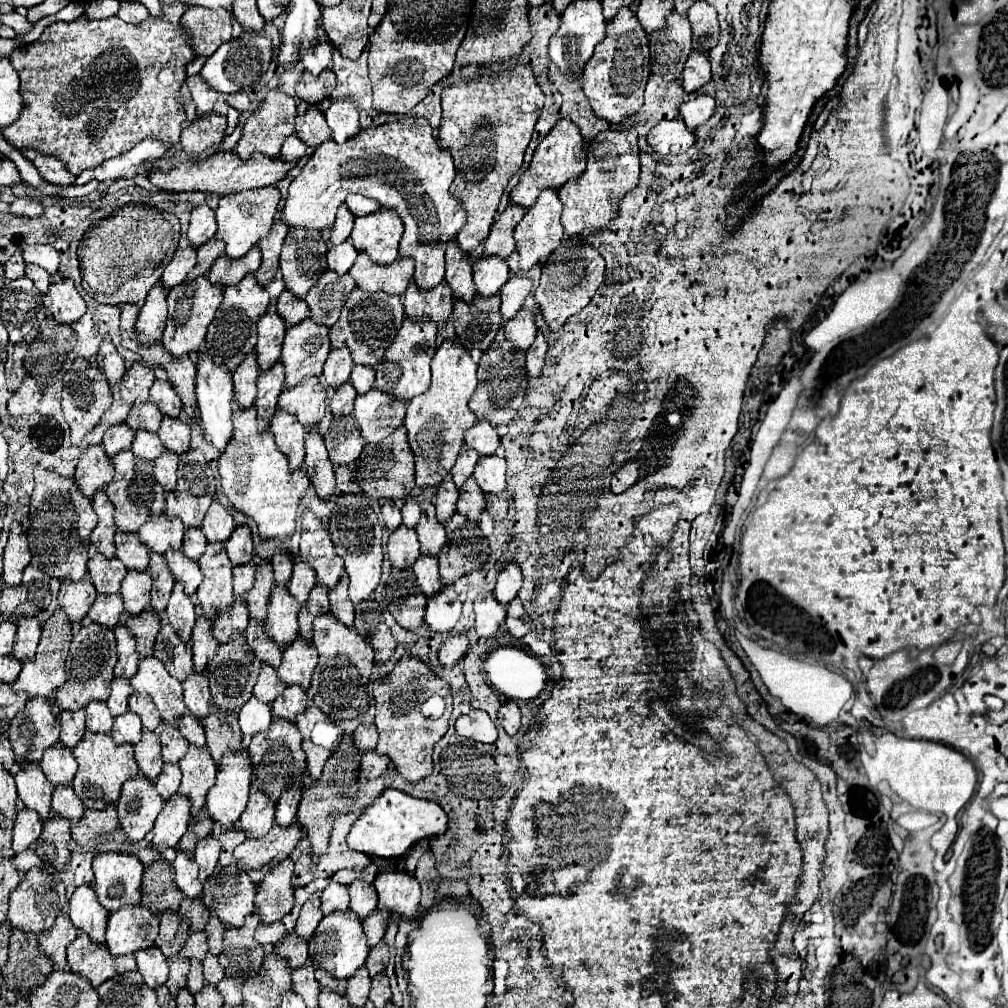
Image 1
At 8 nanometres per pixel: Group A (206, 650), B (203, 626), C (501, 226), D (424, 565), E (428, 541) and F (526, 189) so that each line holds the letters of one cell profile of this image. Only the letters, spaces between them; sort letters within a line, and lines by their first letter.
A B
C
D
E
F

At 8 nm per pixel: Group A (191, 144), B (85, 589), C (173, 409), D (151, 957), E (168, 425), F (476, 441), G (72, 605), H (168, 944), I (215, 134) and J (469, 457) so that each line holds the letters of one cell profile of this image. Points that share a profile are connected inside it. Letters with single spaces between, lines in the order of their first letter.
A I
B G
C
D
E
F
H
J

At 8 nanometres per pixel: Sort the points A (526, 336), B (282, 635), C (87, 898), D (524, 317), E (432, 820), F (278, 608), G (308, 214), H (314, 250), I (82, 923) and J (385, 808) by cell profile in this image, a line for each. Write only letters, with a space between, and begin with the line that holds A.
A D
B F
C I
E J
G
H

